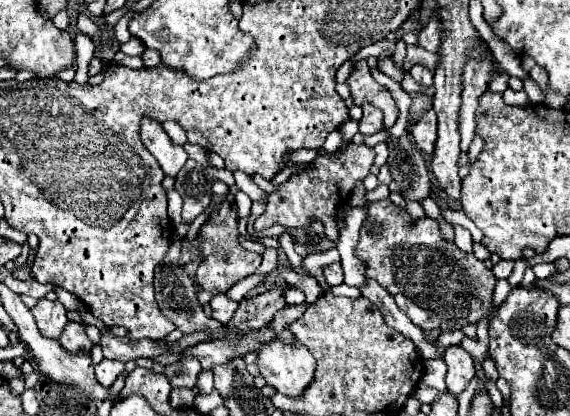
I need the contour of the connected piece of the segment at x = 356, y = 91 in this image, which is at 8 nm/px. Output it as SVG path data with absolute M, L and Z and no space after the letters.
M366 60L358 62L358 66L352 70L347 83L350 84L350 93L351 97L355 99L355 105L361 106L361 102L368 102L376 108L380 108L384 112L386 128L390 128L396 122L396 118L398 118L396 102L394 102L390 90L374 80Z

